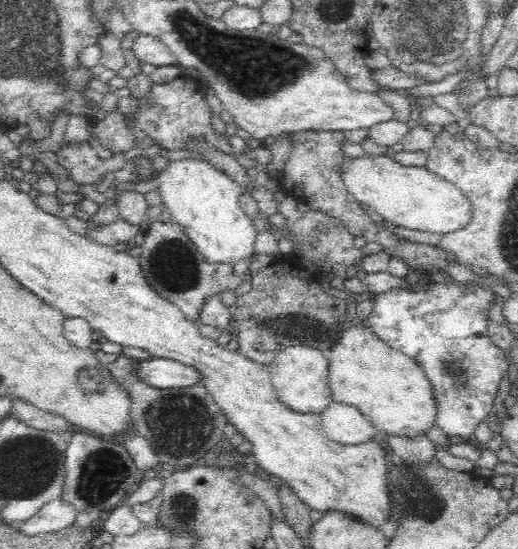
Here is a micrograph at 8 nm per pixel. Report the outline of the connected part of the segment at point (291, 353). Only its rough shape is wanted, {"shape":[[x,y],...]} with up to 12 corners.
{"shape":[[283,347],[270,380],[293,412],[319,414],[332,402],[317,347]]}

